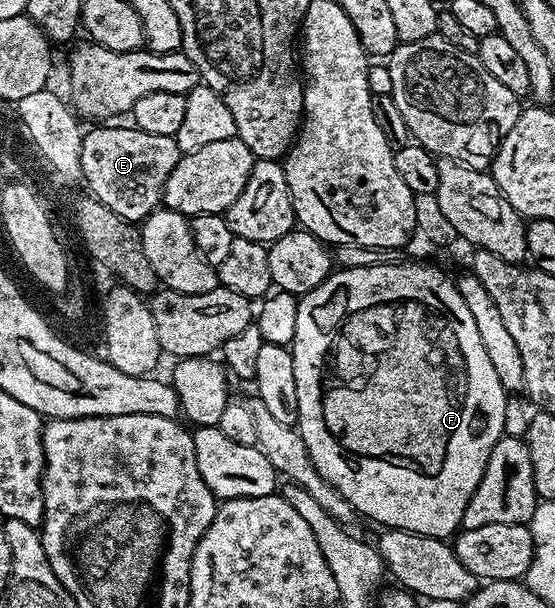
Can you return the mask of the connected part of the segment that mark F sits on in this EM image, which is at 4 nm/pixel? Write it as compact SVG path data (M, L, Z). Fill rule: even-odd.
M417 261L406 262L337 269L313 291L300 296L295 317L295 337L291 344L295 389L299 389L296 426L307 445L307 453L315 469L351 504L358 516L366 515L382 523L380 526L385 529L414 531L420 535L430 535L432 539L448 540L461 527L461 518L483 477L483 469L487 465L487 457L491 457L495 441L505 434L507 392L499 381L499 373L495 373L491 360L487 358L483 341L479 341L475 317L471 317L463 297L459 297L456 282L433 267L420 267L422 264Z

